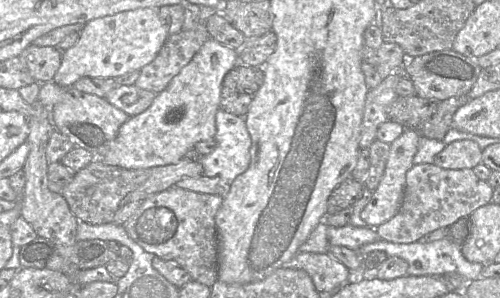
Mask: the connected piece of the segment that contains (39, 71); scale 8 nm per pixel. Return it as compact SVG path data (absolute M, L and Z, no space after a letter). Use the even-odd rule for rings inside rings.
M80 32L70 33L58 47L30 44L18 57L27 65L35 82L51 82L61 65L62 51L71 48L79 37Z

